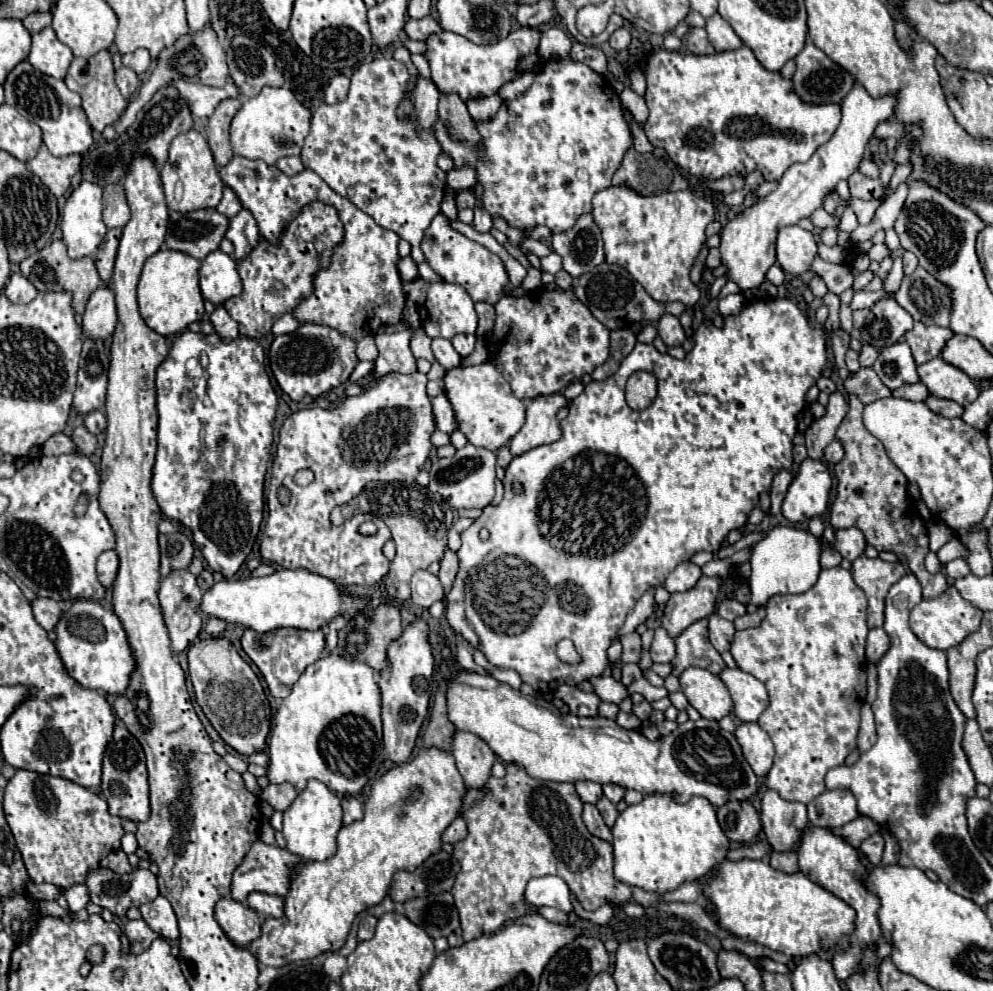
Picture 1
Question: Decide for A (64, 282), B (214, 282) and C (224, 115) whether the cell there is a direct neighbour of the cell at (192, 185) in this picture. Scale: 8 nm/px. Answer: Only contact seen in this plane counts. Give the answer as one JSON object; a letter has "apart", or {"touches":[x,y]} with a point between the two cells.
{"A":"apart","B":"apart","C":{"touches":[210,148]}}

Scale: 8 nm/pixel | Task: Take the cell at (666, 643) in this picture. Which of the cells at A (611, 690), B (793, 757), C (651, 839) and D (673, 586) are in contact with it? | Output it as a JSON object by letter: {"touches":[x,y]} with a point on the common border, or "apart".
{"A":"apart","B":"apart","C":"apart","D":"apart"}

